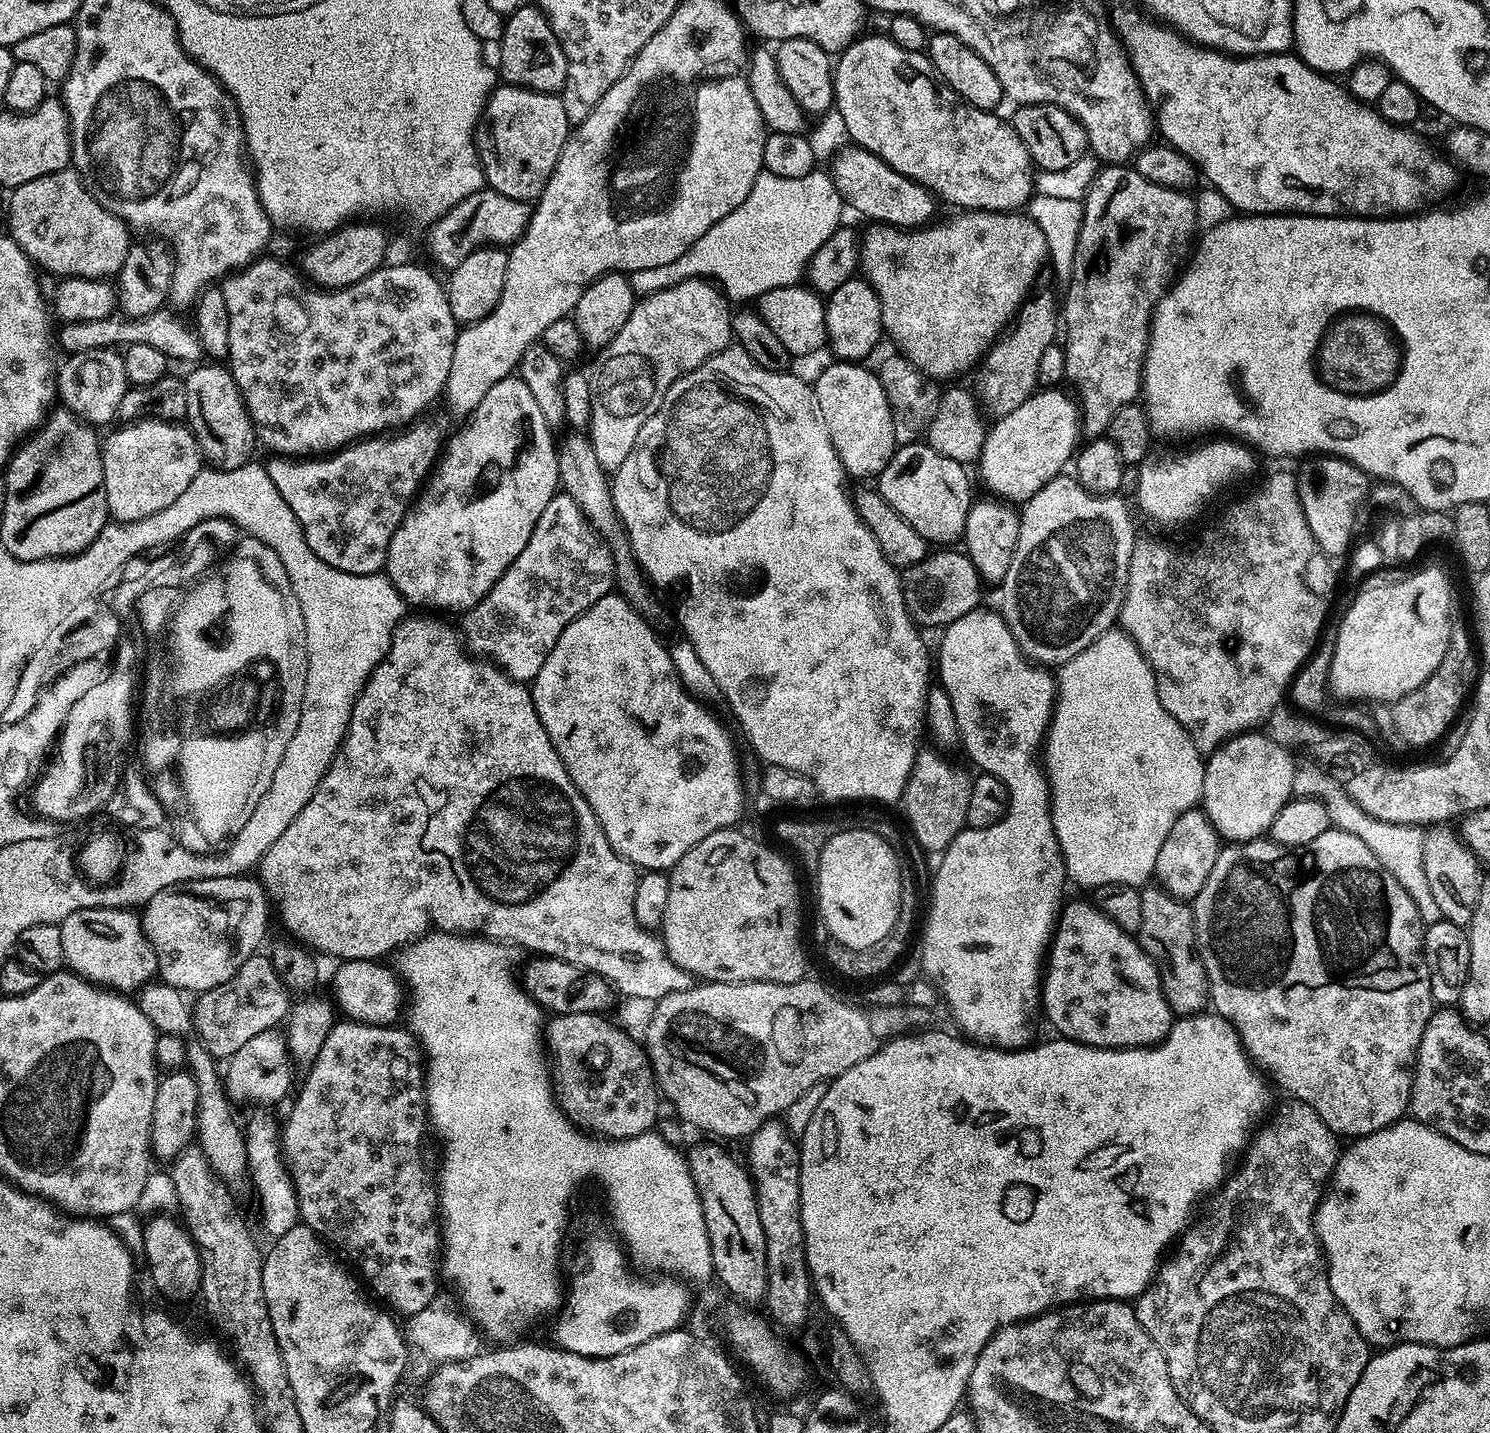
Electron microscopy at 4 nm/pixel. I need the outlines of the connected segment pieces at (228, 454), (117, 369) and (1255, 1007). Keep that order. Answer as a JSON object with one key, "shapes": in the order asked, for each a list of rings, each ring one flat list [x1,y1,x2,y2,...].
{"shapes":[[[212,362,210,366,198,367,183,377,186,386,186,423,200,443,203,459,213,468,234,470,253,459,252,451,258,448,255,428,246,410,245,400,238,384,225,365]],[[112,348,71,353,56,372,56,392,61,403,93,426,108,423,119,415,118,405,128,389,128,375,123,355]],[[1330,826,1325,832,1318,834,1318,838,1314,838,1314,842,1310,842,1306,846,1298,846,1297,848,1282,846,1271,838,1229,843,1227,846,1221,847,1218,854,1218,862,1214,862,1214,870,1210,870,1210,878,1206,878,1206,886,1202,886,1202,890,1196,895,1195,900,1191,901,1190,907,1192,917,1194,918,1194,926,1196,927,1196,951,1200,953,1200,961,1206,970,1211,1007,1214,1009,1215,1015,1226,1018,1234,1025,1236,1032,1240,1035,1240,1040,1244,1043,1245,1051,1261,1069,1267,1070,1269,1073,1272,1071,1281,1086,1294,1099,1301,1100,1299,1103,1303,1107,1314,1109,1318,1114,1318,1118,1322,1118,1322,1122,1326,1122,1328,1129,1336,1133,1337,1137,1340,1138,1345,1138,1344,1136,1348,1136,1347,1138,1369,1136,1378,1130,1395,1124,1397,1120,1401,1119,1409,1111,1413,1068,1416,1065,1416,1052,1419,1050,1419,1043,1422,1042,1426,1024,1430,1022,1434,1011,1430,970,1424,957,1424,930,1426,925,1424,919,1420,917,1418,906,1414,904,1414,898,1400,885,1398,878,1394,878,1394,874,1390,874,1390,870,1386,870,1386,866,1382,866,1382,862,1378,858,1374,858,1374,850,1370,850,1370,846,1366,846,1366,842,1362,842,1362,838,1354,838,1354,834,1346,834,1342,829]]]}

